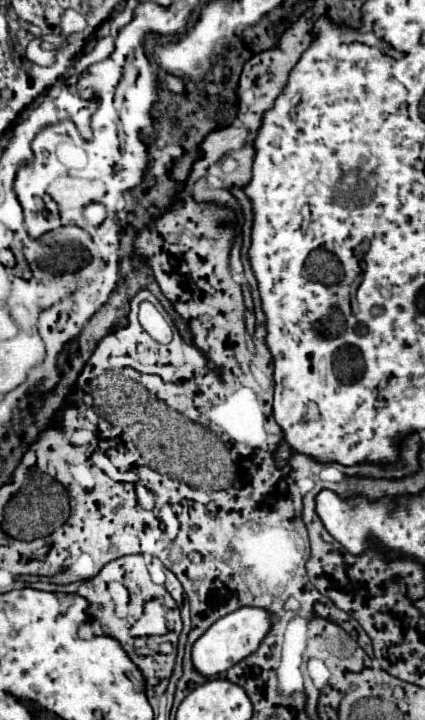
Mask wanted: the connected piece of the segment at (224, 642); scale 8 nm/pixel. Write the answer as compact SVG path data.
M243 606L243 608L223 616L193 644L193 650L191 650L193 668L205 678L211 678L215 674L229 670L231 666L235 666L237 662L241 662L243 658L247 658L251 652L257 650L259 642L267 636L269 626L271 626L271 614L263 608Z

